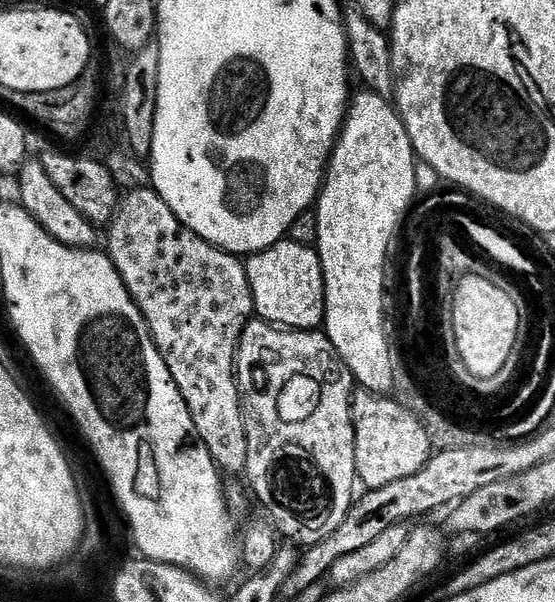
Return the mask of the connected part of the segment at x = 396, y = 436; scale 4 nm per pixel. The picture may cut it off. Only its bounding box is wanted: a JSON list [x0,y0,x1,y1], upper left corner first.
[352,389,434,490]

